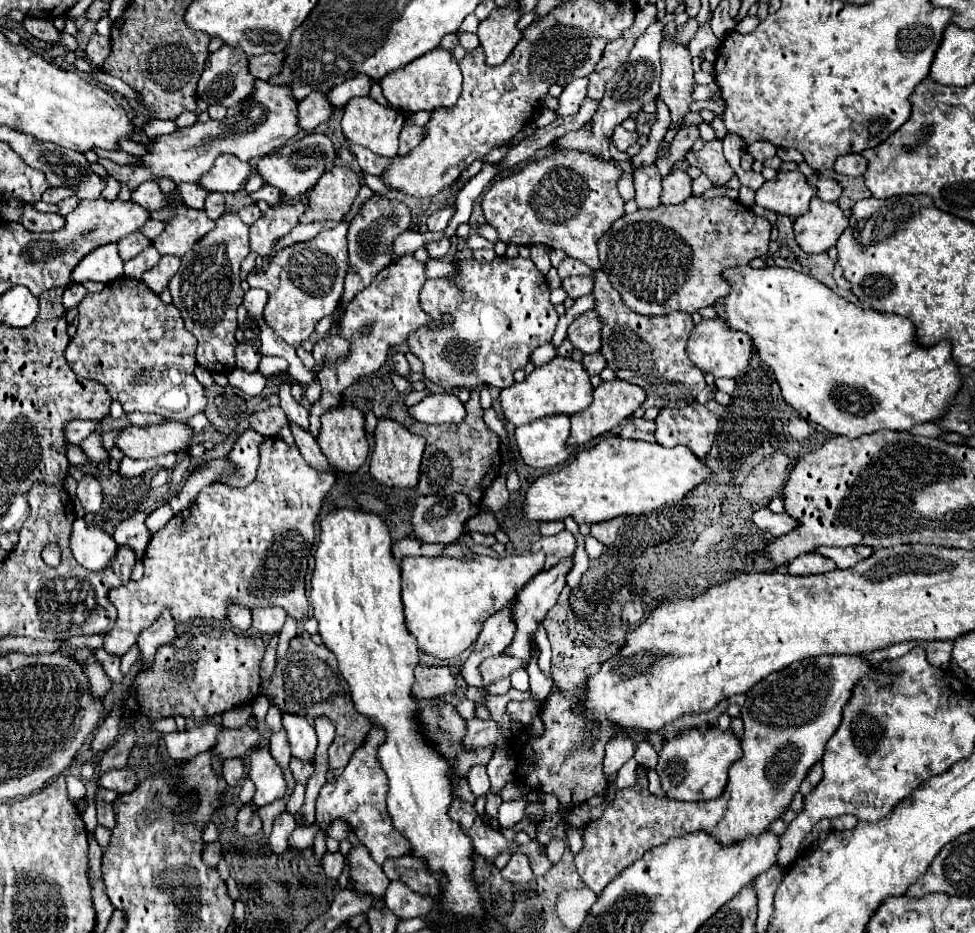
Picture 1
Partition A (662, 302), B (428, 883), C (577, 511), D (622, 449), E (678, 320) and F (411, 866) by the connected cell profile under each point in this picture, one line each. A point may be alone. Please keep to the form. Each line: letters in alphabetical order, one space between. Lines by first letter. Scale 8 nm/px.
A
B F
C D
E

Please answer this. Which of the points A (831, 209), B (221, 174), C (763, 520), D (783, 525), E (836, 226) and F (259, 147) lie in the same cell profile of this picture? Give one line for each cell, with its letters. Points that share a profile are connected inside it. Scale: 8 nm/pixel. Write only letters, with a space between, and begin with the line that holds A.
A E
B
C D
F

